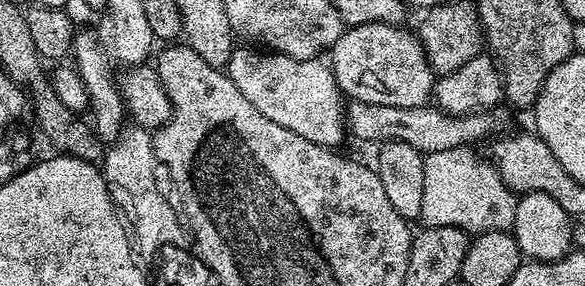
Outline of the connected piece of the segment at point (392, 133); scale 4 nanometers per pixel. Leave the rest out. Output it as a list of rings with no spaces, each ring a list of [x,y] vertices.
[[[348,102],[345,107],[345,127],[359,139],[374,145],[389,142],[405,142],[424,156],[441,153],[442,150],[466,148],[486,135],[499,137],[508,130],[511,115],[506,106],[492,107],[486,111],[471,111],[468,115],[450,115],[434,105],[421,107],[394,107],[372,103]]]

